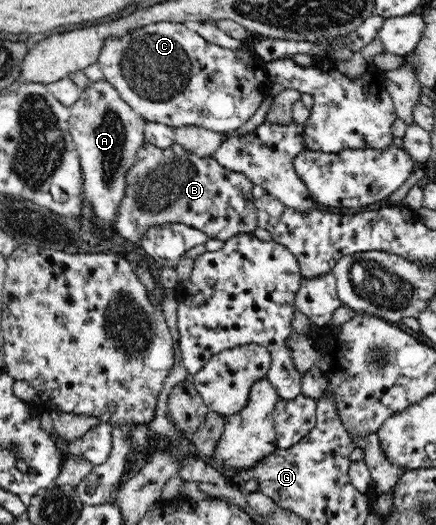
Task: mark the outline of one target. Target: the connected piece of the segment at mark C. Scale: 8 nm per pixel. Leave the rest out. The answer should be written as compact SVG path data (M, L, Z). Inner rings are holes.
M153 23L121 39L107 39L98 63L104 79L146 122L171 128L197 126L221 133L237 129L271 91L263 58L209 43L183 23Z

